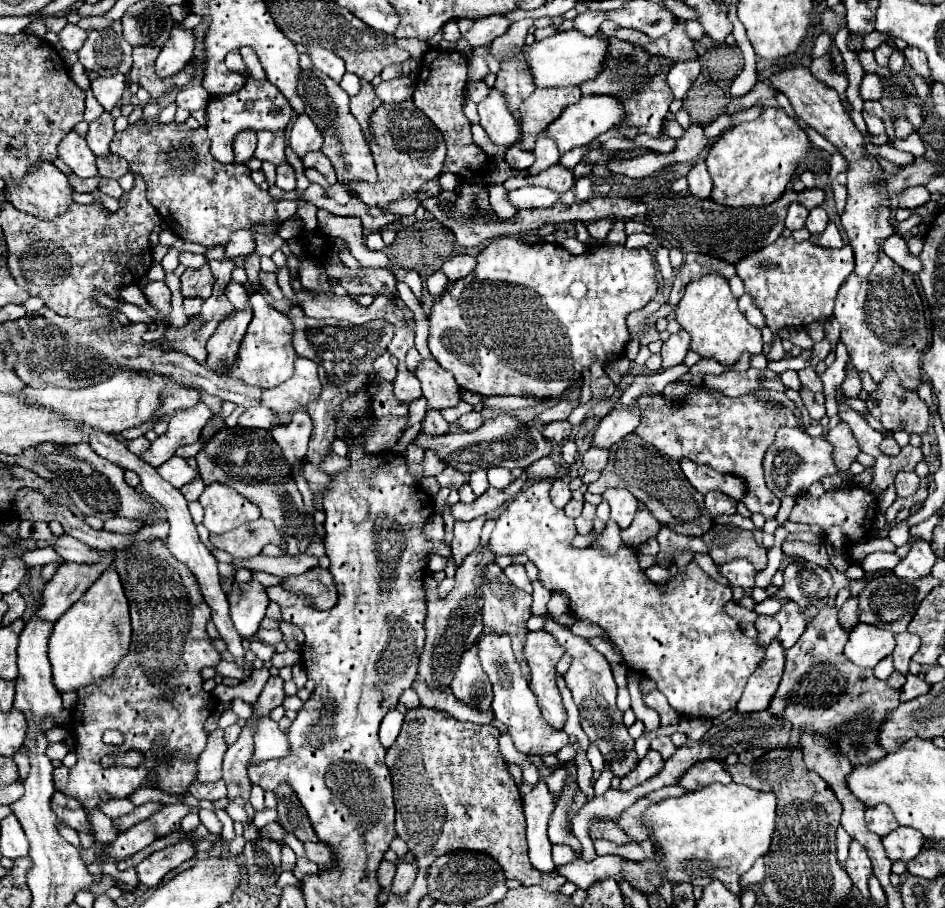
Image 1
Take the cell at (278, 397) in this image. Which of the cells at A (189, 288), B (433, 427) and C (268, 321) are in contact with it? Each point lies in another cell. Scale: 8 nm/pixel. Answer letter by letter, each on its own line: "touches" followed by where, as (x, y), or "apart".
A: apart
B: apart
C: touches (286, 379)

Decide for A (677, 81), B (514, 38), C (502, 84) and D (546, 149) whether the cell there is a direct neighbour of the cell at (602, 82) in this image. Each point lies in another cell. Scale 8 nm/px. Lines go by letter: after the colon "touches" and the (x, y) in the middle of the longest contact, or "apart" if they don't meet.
A: touches (667, 83)
B: apart
C: apart
D: apart

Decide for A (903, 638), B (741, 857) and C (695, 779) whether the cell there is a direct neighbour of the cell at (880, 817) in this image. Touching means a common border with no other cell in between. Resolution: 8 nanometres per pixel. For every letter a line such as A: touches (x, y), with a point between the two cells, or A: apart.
A: apart
B: apart
C: apart

